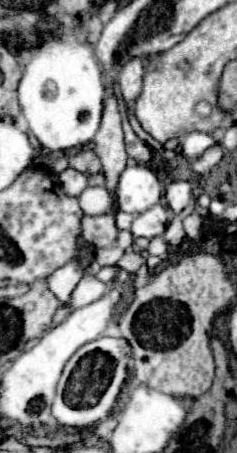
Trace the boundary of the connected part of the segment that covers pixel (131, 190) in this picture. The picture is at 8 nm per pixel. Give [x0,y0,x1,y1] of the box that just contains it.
[116,165,162,215]

